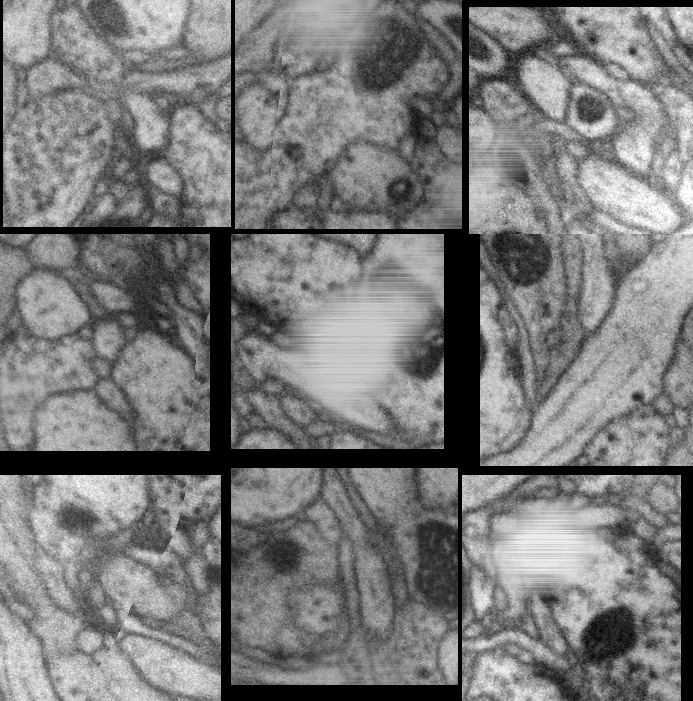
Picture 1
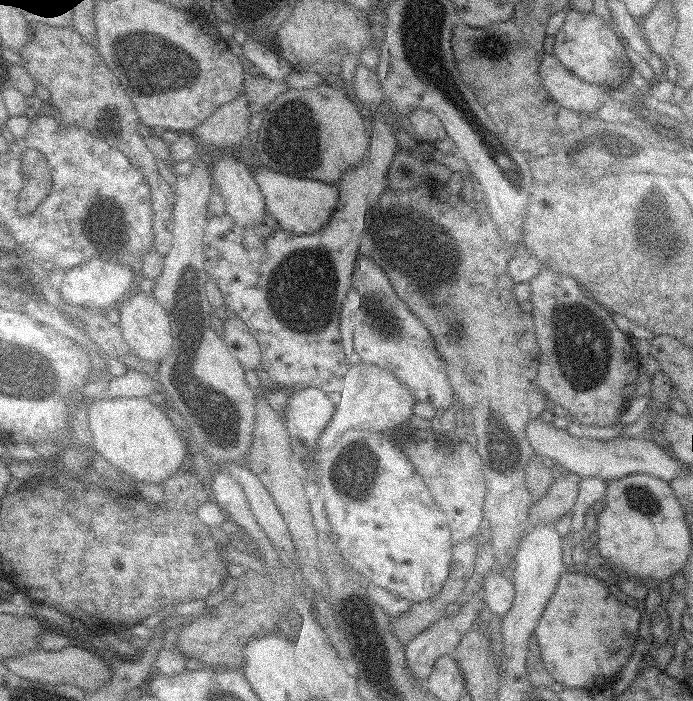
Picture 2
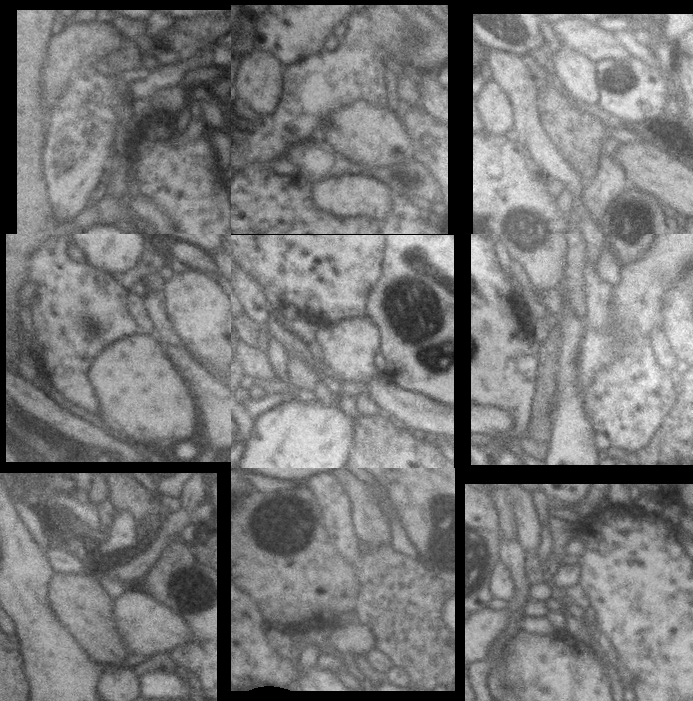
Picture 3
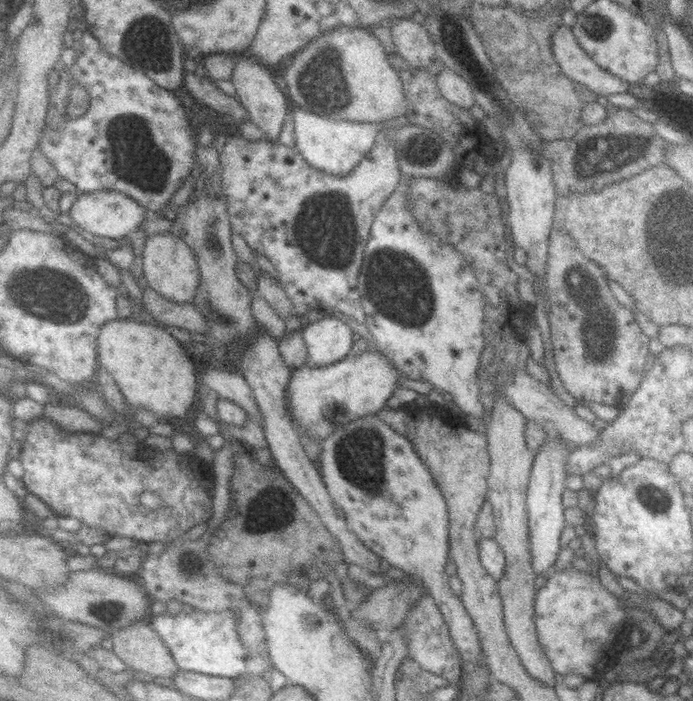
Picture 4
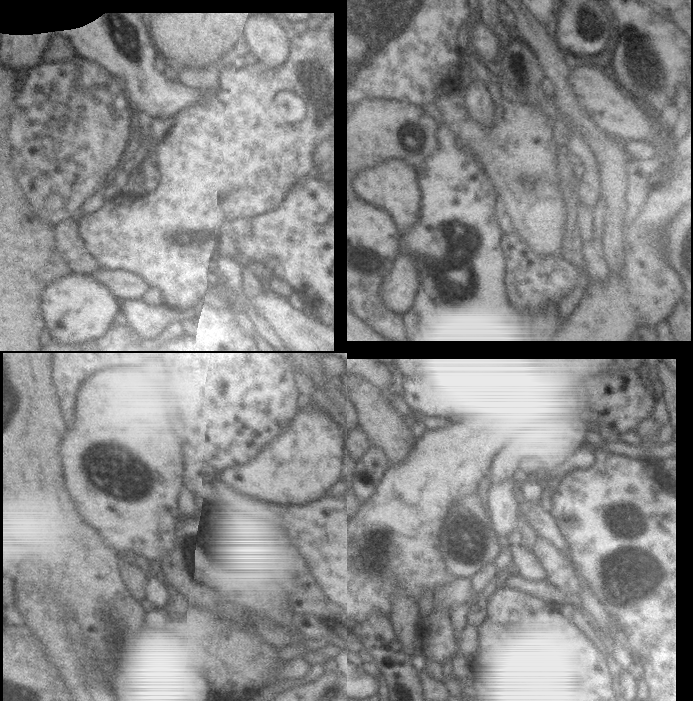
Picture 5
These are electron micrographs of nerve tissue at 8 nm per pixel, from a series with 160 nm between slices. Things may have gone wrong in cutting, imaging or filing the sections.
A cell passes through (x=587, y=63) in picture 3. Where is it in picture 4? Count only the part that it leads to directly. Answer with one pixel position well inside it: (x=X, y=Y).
(x=574, y=63)

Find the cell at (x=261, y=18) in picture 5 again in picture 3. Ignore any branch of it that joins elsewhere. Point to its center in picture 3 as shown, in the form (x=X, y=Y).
(x=258, y=82)

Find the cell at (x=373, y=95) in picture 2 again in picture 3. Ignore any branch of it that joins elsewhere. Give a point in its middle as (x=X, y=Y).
(x=436, y=100)

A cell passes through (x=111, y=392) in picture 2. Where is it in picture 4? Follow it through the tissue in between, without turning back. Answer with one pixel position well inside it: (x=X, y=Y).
(x=187, y=316)

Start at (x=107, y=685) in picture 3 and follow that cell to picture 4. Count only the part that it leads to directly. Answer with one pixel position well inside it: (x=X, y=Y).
(x=139, y=647)

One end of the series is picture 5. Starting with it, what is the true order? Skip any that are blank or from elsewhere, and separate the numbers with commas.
5, 1, 3, 4, 2

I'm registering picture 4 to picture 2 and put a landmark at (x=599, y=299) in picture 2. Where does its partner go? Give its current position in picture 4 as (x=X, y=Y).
(x=615, y=284)

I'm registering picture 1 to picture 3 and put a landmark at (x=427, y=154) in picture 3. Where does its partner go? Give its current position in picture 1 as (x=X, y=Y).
(x=433, y=179)

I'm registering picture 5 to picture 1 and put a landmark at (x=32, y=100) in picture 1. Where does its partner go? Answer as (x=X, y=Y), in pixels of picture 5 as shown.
(x=39, y=84)

